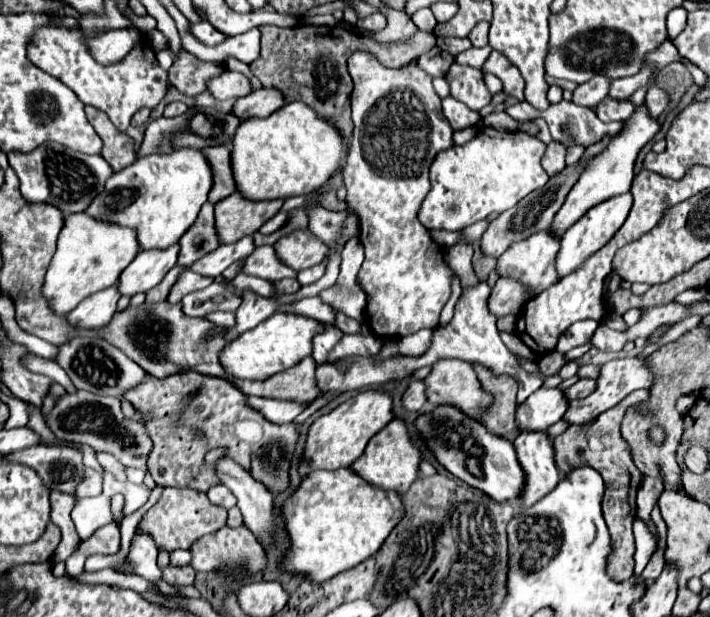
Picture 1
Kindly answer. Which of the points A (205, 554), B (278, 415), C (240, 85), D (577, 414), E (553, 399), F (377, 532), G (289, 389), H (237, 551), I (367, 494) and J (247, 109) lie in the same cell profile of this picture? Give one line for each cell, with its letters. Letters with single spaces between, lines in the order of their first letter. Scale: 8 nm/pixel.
A H
B
C
D
E
F I
G
J

